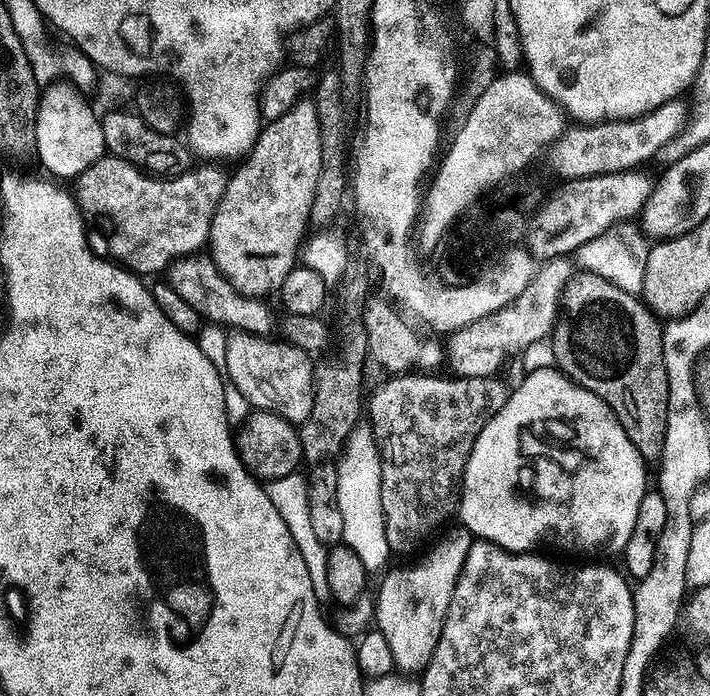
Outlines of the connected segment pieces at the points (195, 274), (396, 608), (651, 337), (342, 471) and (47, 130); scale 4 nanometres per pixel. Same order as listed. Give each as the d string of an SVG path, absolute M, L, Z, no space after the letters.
M203 251L188 256L178 256L166 268L166 281L187 305L192 306L209 325L225 330L249 332L255 336L268 336L274 328L274 318L260 298L243 296L230 286L230 282L218 270L211 255Z
M455 527L447 529L452 540L444 540L441 544L434 545L417 564L394 569L381 582L380 593L375 593L374 624L390 645L390 654L394 654L394 669L397 673L423 673L424 667L434 654L434 646L438 646L454 586L466 562L466 554L470 554L474 539L468 528Z
M577 271L569 277L560 294L560 310L556 326L550 333L555 367L576 384L598 394L628 431L630 442L646 462L659 461L664 445L666 414L668 413L668 383L666 362L662 350L664 330L655 312L635 292L620 290L606 278L594 272Z
M357 426L349 434L344 450L338 457L338 507L342 509L343 543L348 544L362 558L369 573L376 571L390 559L384 515L382 514L382 466L380 448L371 427Z
M71 82L58 83L49 83L40 94L34 156L40 159L49 177L71 181L104 157L106 149L98 112L96 116L95 110L88 105L88 96Z

